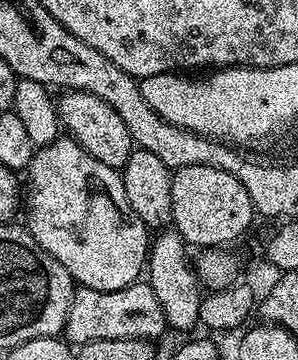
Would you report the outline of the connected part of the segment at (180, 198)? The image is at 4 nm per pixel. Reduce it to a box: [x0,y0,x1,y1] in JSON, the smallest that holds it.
[171,165,255,247]

